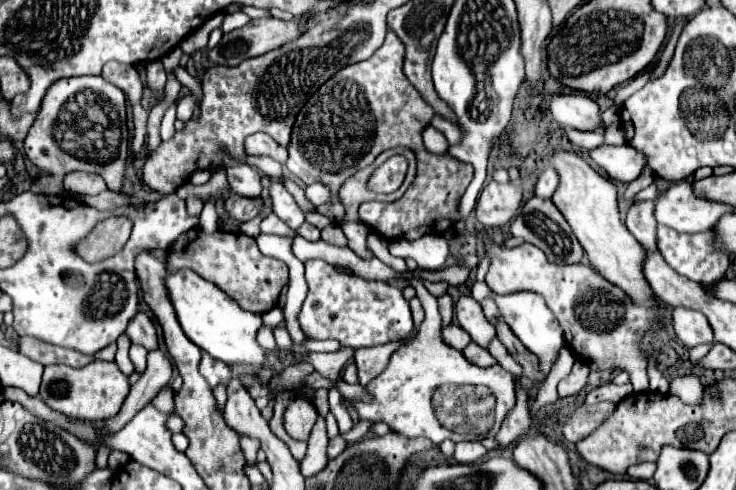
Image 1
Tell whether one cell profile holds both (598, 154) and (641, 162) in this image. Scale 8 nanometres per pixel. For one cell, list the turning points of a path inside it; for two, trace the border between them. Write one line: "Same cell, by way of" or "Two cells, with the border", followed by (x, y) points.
Same cell, by way of (620, 165)

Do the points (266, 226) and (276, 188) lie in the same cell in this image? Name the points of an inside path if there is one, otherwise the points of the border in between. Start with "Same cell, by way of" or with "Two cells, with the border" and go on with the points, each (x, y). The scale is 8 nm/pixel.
Two cells, with the border (273, 212), (277, 217), (279, 217), (279, 219), (281, 219), (281, 221), (284, 221), (289, 227), (291, 227), (291, 229), (296, 230)

